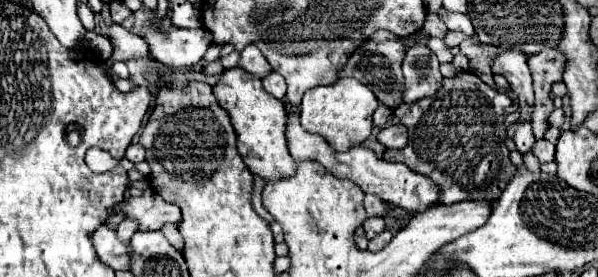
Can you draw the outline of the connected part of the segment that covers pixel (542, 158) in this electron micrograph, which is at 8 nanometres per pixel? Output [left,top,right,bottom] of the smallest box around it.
[533,138,555,164]

